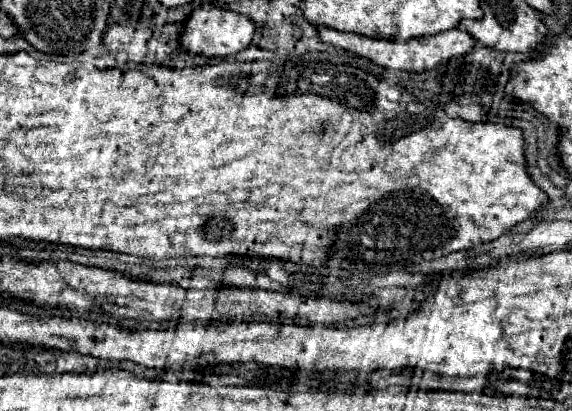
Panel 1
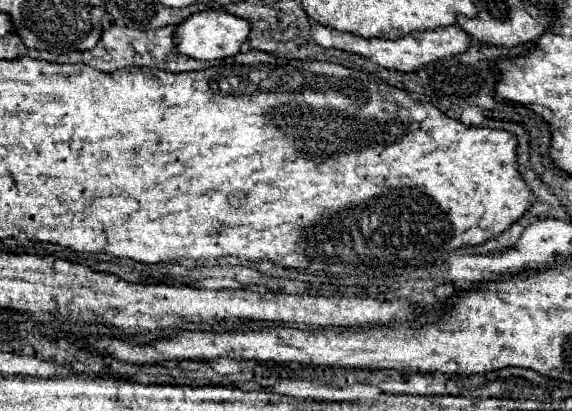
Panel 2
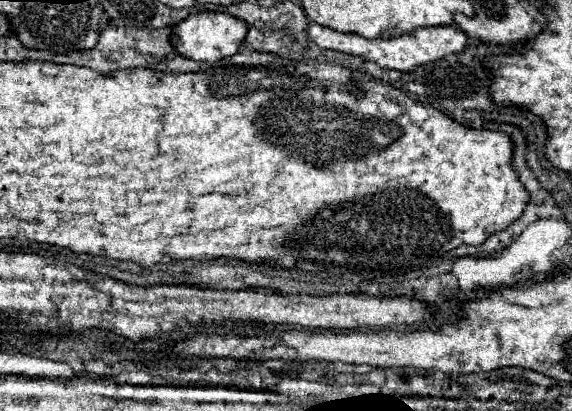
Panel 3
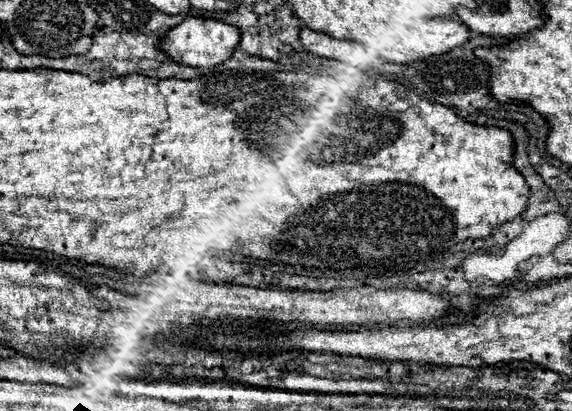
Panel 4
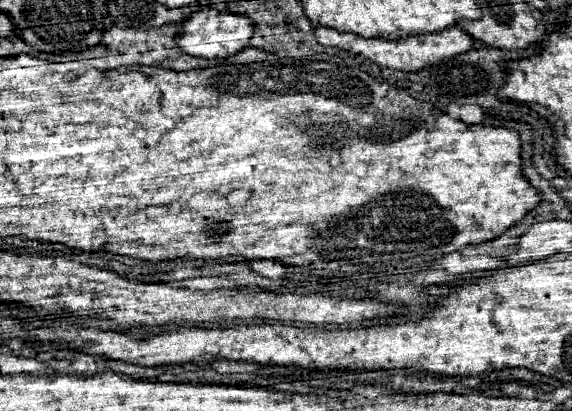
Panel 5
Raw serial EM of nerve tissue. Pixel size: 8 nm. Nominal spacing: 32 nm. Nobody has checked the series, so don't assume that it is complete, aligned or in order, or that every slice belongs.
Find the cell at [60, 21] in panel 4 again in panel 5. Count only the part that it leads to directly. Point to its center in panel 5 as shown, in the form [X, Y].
[58, 14]

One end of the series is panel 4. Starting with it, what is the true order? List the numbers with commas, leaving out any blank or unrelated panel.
4, 3, 2, 5, 1

